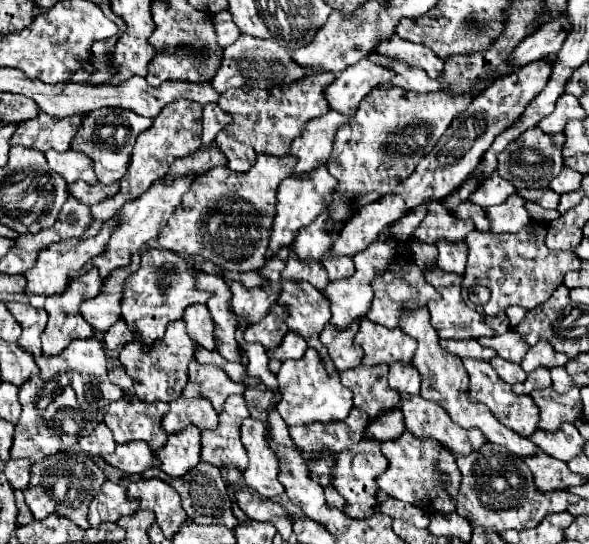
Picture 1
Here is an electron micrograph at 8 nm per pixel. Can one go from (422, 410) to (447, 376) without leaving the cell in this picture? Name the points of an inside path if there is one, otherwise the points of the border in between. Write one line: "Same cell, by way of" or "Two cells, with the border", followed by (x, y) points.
Two cells, with the border (419, 394), (424, 399), (440, 404), (446, 409), (455, 424), (465, 428), (479, 429), (487, 439), (488, 445)

